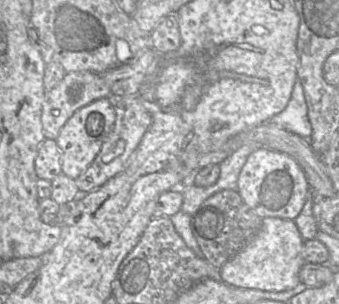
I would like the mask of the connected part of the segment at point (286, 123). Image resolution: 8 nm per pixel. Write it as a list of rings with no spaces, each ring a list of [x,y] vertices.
[[[298,79],[294,84],[291,98],[285,109],[273,116],[268,122],[302,138],[310,139],[312,126],[308,119],[308,108],[303,88]]]

